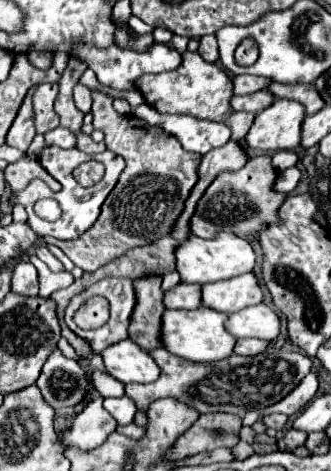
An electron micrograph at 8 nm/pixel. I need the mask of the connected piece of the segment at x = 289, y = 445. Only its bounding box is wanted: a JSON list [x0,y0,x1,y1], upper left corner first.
[278,429,306,451]

